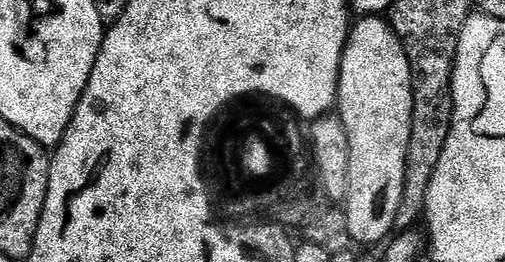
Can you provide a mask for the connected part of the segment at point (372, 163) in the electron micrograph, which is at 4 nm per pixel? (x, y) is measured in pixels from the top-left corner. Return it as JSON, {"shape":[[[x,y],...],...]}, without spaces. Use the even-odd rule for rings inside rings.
{"shape":[[[383,16],[362,17],[351,26],[340,64],[338,114],[349,139],[346,212],[350,235],[357,246],[379,246],[396,229],[412,122],[410,63],[398,35]]]}

